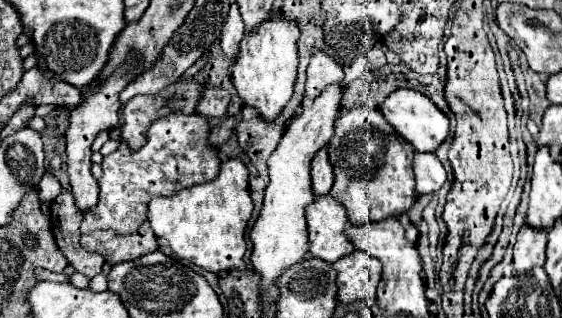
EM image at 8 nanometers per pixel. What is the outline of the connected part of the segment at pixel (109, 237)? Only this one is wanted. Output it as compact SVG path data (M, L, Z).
M148 221L134 233L128 235L120 235L116 231L92 231L88 235L82 235L80 239L82 247L86 247L88 251L100 253L106 261L110 261L112 265L120 263L120 261L132 261L142 257L144 253L156 251L158 243L156 243L156 235L150 229Z

